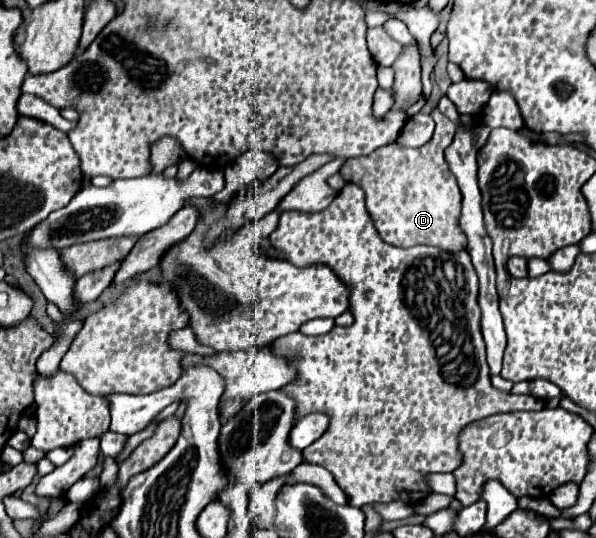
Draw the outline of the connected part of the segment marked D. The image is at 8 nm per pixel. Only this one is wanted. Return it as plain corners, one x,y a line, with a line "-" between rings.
433,107
431,115
435,117
437,127
433,139
423,147
407,149
391,143
369,155
345,159
339,173
347,183
359,185
365,191
369,215
385,243
395,247
433,245
457,253
467,245
465,233
459,227
461,193
443,159
445,147
453,141
455,125
443,117
437,107

